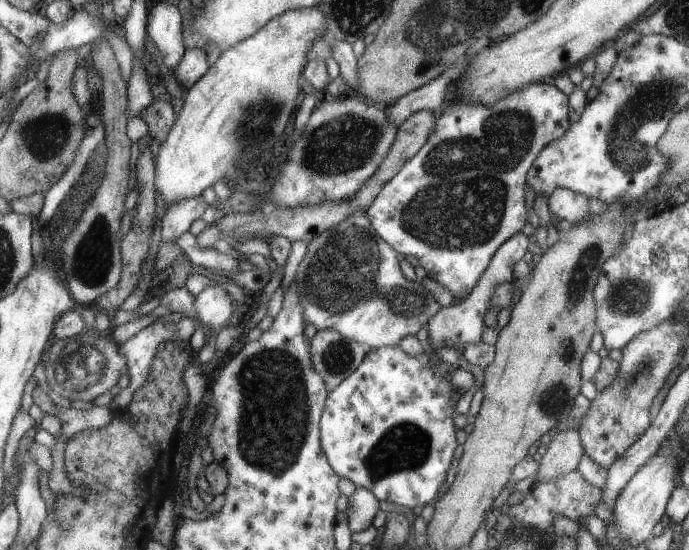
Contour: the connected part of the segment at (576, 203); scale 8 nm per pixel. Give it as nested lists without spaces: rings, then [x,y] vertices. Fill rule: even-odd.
[[[556,188],[548,196],[548,212],[557,220],[575,223],[583,219],[588,212],[589,197],[564,188]]]

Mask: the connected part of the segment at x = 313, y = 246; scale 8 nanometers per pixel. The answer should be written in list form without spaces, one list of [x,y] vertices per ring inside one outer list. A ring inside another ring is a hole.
[[[361,214],[351,215],[339,224],[321,231],[307,244],[304,258],[293,274],[305,324],[313,325],[316,332],[327,329],[337,331],[341,337],[371,349],[398,346],[404,336],[414,335],[421,327],[425,327],[441,306],[419,281],[409,280],[402,273],[398,255]]]

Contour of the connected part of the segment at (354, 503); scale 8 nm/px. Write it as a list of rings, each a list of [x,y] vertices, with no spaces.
[[[356,487],[348,496],[348,505],[344,511],[347,526],[351,533],[364,531],[377,512],[378,500],[371,494],[369,489]]]

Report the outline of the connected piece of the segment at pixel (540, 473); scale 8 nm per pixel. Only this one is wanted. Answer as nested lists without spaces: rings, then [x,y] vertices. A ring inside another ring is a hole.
[[[579,426],[557,430],[554,437],[546,440],[541,449],[541,458],[537,462],[536,478],[530,488],[537,483],[563,476],[576,468],[584,453],[578,428]]]

